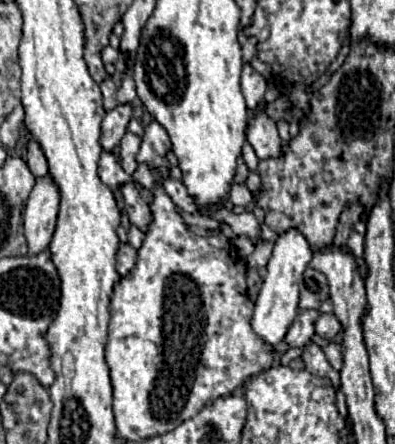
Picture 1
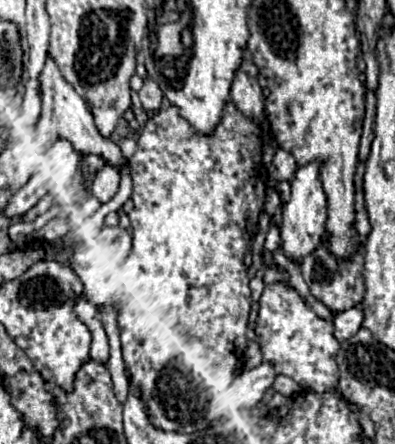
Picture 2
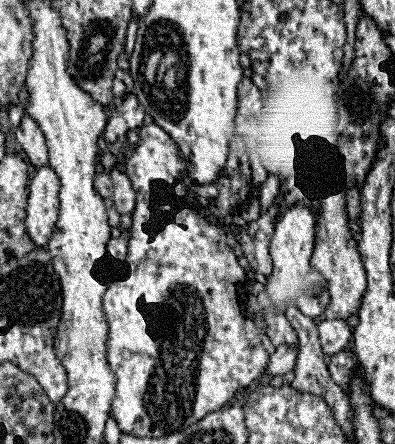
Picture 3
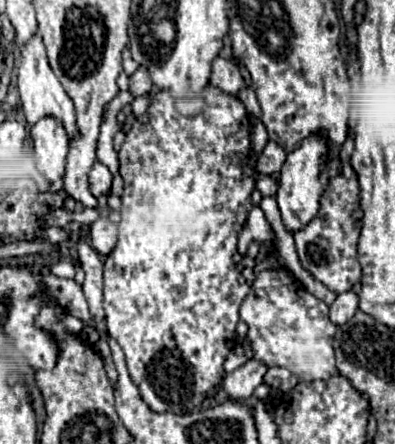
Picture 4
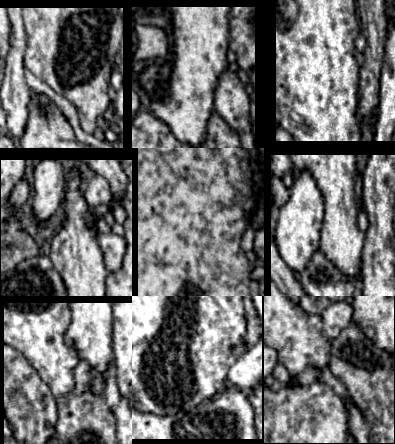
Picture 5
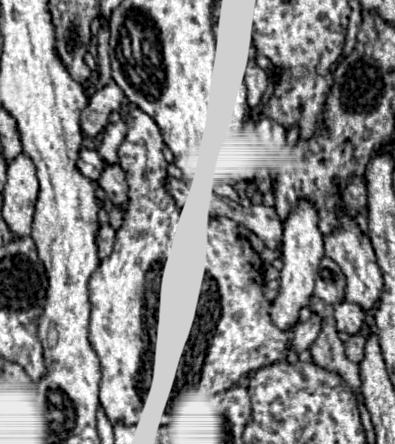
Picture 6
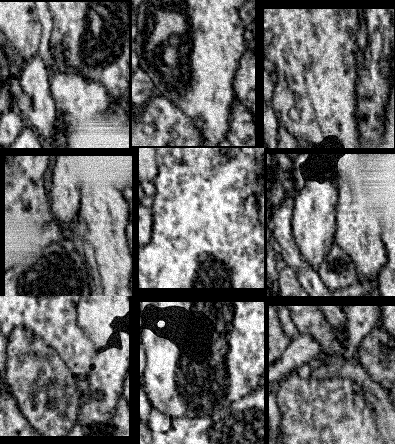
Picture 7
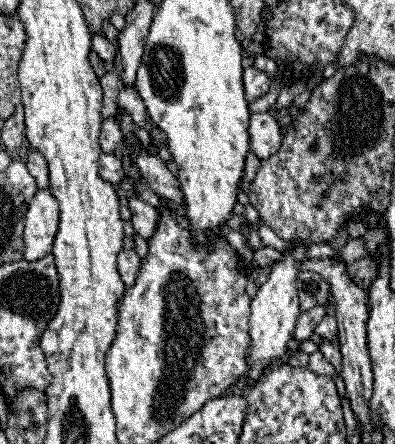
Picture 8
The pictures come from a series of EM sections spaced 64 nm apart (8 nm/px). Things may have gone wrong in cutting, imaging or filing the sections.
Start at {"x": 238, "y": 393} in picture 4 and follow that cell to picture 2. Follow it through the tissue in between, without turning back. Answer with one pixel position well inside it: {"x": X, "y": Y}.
{"x": 248, "y": 389}

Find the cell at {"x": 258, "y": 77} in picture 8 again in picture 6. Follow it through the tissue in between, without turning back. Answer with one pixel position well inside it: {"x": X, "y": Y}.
{"x": 256, "y": 80}

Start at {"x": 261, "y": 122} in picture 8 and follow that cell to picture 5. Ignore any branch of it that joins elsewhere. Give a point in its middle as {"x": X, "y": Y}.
{"x": 280, "y": 163}

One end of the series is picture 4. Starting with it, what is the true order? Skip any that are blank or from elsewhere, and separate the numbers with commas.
4, 2, 5, 7, 3, 6, 1, 8

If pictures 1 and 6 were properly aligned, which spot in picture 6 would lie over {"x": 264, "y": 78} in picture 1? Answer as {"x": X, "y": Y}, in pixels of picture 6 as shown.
{"x": 268, "y": 72}

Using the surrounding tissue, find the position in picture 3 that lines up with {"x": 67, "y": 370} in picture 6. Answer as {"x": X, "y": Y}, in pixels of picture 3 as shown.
{"x": 81, "y": 388}

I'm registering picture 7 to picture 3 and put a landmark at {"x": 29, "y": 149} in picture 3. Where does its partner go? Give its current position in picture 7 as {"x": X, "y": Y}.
{"x": 43, "y": 134}

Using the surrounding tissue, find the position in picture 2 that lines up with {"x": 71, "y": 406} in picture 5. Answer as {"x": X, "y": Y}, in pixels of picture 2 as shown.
{"x": 80, "y": 412}

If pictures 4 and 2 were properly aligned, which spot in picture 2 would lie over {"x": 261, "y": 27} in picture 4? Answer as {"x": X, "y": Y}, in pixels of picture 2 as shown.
{"x": 276, "y": 38}

